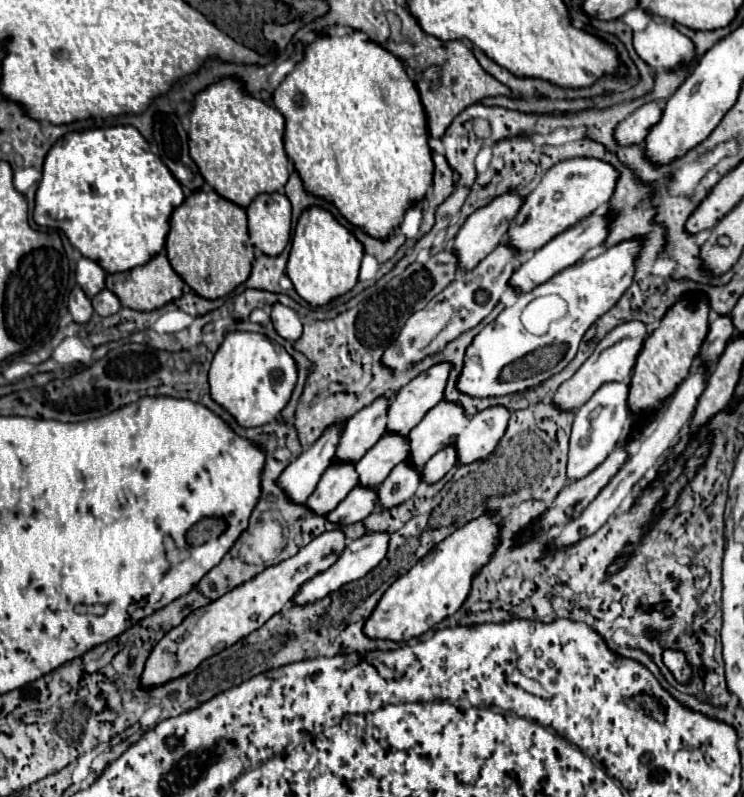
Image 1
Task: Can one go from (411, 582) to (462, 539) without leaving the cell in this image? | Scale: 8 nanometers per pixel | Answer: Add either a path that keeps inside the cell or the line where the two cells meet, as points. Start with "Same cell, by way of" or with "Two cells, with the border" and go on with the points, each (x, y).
Same cell, by way of (451, 549)

